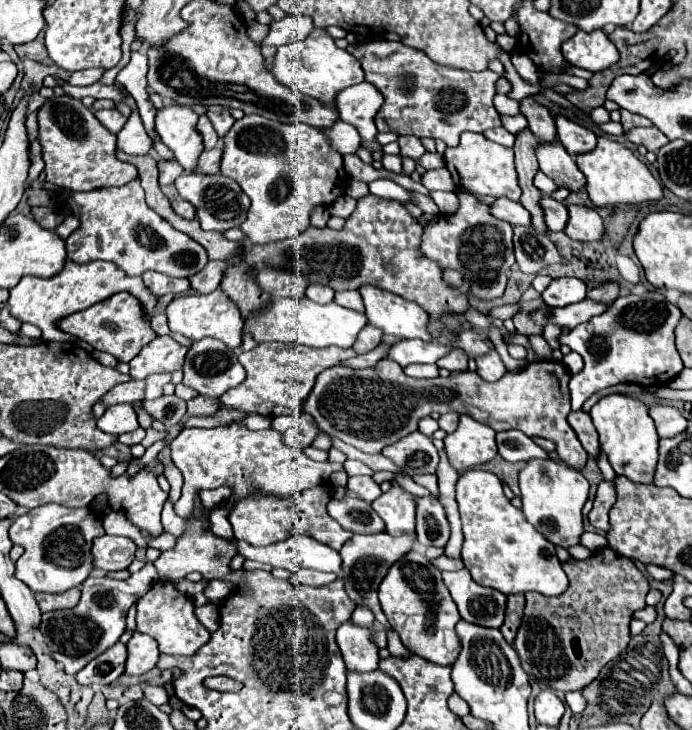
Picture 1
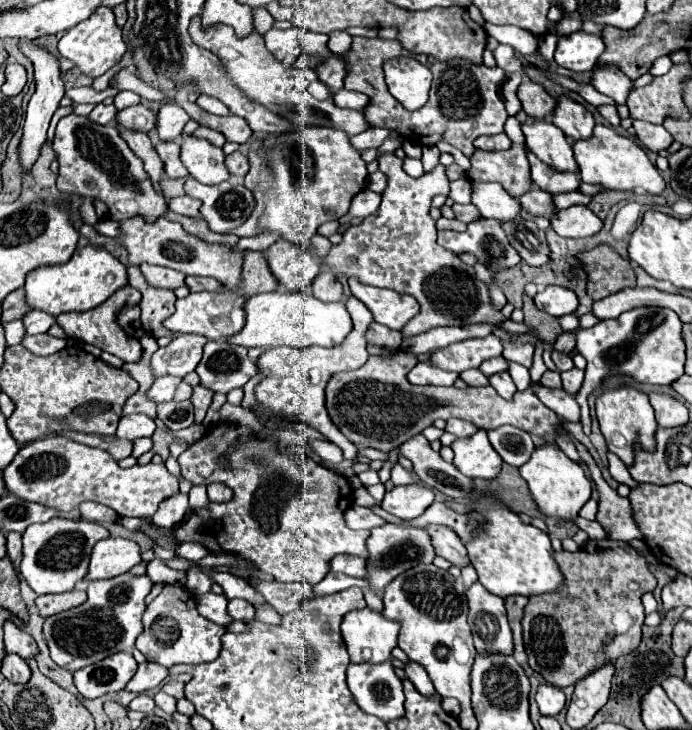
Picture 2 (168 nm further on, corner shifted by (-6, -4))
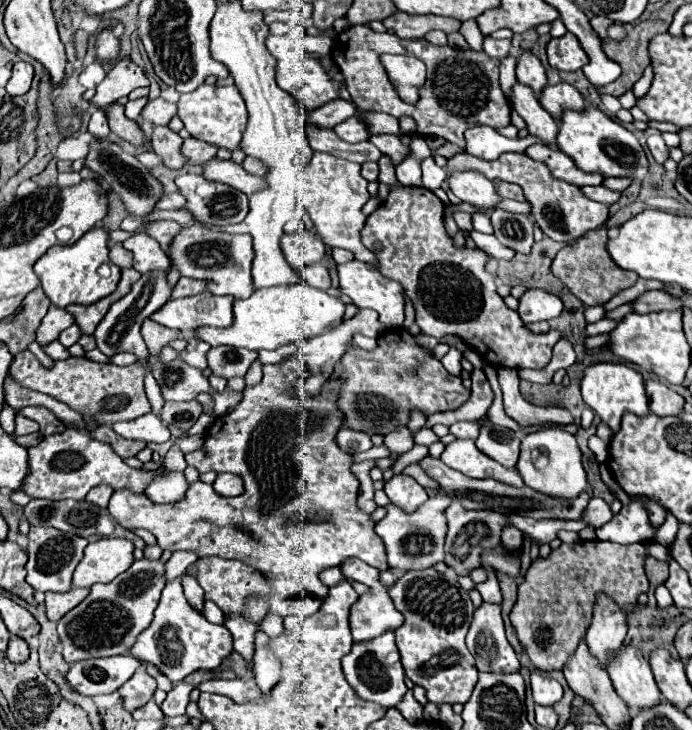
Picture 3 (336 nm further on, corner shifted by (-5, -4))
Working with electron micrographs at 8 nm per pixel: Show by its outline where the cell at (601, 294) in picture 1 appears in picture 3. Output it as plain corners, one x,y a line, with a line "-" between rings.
607,227
593,229
585,233
581,239
573,241
571,245
563,247
557,257
553,259
551,271
567,285
571,293
575,293
585,305
603,305
619,291
635,285
639,275
635,271
623,271
619,265
607,255

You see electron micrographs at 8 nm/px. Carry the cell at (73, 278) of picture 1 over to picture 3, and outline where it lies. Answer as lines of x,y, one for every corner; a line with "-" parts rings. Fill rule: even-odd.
95,227
91,231
87,231
79,241
75,241
73,245
55,245
51,247
33,267
35,275
41,281
41,289
45,291
45,295
51,299
51,303
55,307
65,309
71,303
77,305
91,305
107,295
111,295
119,283
121,277
121,269
111,265
109,261
109,249
107,249
107,241
109,241
109,231
105,231
103,227
-
101,263
109,263
111,265
111,275
107,279
97,275
97,267

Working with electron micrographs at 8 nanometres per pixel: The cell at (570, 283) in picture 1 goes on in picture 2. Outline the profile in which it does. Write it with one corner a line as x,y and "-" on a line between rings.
564,287
540,289
538,295
534,297
534,303
536,303
536,309
540,309
552,317
562,317
566,313
576,311
576,307
578,307
576,295

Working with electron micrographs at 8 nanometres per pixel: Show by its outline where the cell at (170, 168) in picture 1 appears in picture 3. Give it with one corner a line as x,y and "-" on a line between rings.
153,127
151,135
153,151
163,159
169,169
183,169
187,165
187,157
181,153
183,139
173,133
169,127

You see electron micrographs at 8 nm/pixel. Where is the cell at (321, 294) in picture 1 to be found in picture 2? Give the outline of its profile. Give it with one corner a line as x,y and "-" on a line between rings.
322,269
316,279
312,281
312,295
316,295
316,299
320,301
340,301
342,299
342,285
336,281
336,277

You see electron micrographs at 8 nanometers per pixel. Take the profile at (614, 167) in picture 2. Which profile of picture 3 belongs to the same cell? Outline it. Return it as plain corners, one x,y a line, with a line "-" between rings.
595,107
585,109
581,115
575,111
567,111
567,115
561,117
559,135
557,135
557,147
569,155
575,165
585,173
601,173
605,177
635,177
635,171
639,167
647,167
647,157
639,141
631,131
627,131
617,121
609,119
605,113
601,113

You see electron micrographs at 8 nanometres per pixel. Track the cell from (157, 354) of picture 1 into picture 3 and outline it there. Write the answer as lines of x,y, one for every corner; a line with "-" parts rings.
189,337
187,339
187,347
183,351
179,351
179,359
183,359
185,363
191,363
191,367
199,367
205,369
207,361
205,361
205,353
211,349
209,343
203,343
199,337

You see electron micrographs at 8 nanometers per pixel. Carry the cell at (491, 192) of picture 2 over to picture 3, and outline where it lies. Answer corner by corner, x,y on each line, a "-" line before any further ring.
453,173
449,177
449,187
461,201
471,203
475,209
495,209
501,203
493,181
487,181
481,173

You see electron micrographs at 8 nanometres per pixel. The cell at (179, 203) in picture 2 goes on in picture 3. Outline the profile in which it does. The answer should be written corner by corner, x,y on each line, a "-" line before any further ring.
181,193
163,195
157,203
157,209
183,209
183,207
185,207
185,197

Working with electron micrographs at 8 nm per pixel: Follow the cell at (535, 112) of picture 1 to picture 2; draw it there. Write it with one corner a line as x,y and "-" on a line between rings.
534,81
520,83
518,99
522,101
524,111
536,119
548,119
550,113
554,111
554,105
556,105
554,97
542,85
538,85

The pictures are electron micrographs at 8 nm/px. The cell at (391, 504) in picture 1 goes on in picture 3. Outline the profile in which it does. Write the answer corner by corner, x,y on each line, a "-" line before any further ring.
393,475
385,483
385,489
383,491
387,493
389,501
395,507
399,507
399,509
403,509
407,513
415,511
421,503
425,503
429,499
427,491
415,479
407,477
407,475

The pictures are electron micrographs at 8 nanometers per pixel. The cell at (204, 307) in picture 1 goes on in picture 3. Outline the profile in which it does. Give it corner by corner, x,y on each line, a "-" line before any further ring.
203,291
193,297
169,299
157,313
151,315
163,327
179,331
195,331
199,327
229,327
233,323
233,297
211,295

